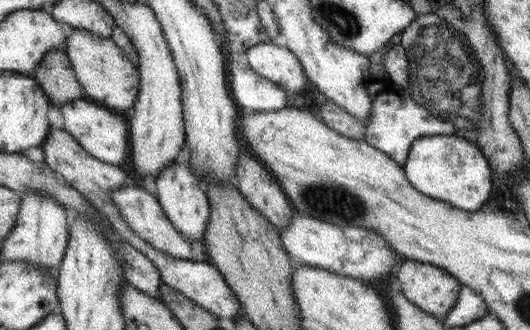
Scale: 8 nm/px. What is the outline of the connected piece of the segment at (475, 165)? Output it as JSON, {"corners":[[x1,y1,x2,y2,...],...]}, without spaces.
{"corners":[[458,134,424,136,414,140,403,167,411,184,425,196,463,211,480,210,493,190,493,170,488,157,476,144]]}

